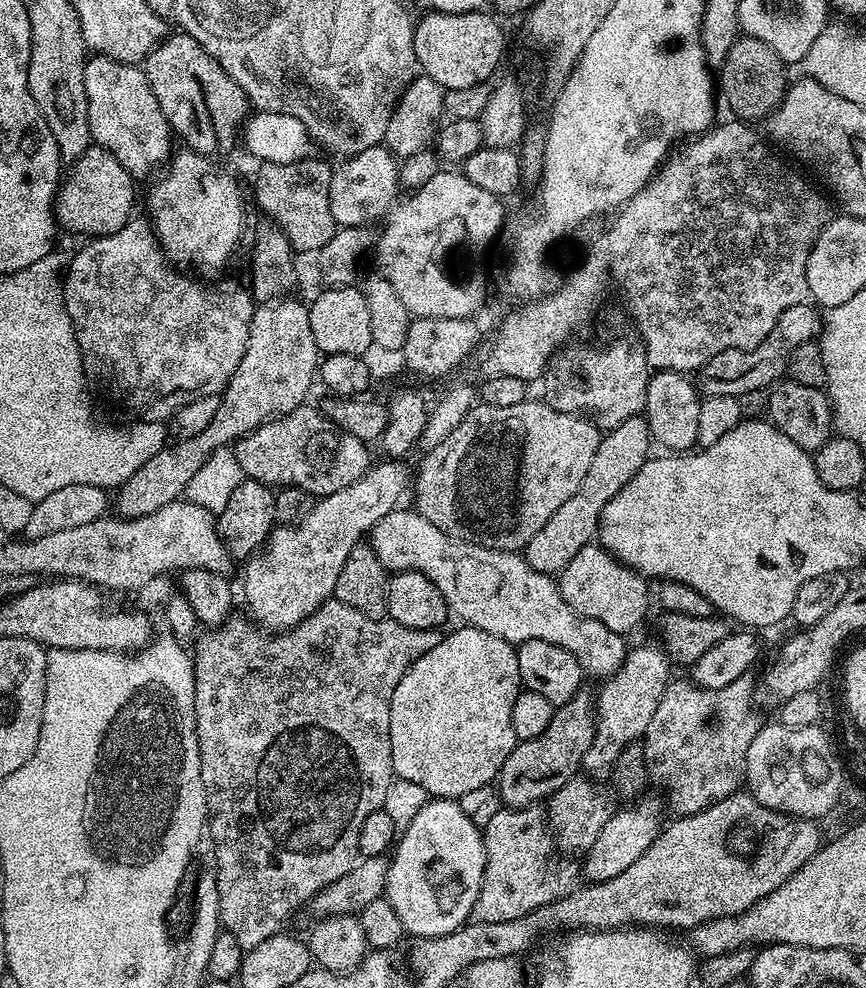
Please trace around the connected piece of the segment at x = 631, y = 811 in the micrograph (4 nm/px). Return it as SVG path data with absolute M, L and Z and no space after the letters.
M641 795L625 803L628 804L625 808L617 807L611 813L609 820L599 831L594 846L590 846L590 850L582 857L582 876L585 881L597 884L610 878L618 878L622 870L627 870L639 856L650 850L650 842L654 842L662 827L662 819L660 820L662 800L659 795L656 795L657 797L648 795Z

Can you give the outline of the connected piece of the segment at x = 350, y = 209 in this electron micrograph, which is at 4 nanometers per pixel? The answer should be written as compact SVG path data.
M377 146L370 150L362 150L358 154L341 159L332 169L330 178L330 214L334 214L334 222L342 228L358 226L376 222L379 216L384 216L392 208L392 203L396 200L396 191L401 191L400 169L397 157L393 156L387 148Z

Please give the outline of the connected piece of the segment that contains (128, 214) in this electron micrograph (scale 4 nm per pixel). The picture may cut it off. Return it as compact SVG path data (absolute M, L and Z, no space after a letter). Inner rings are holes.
M99 146L87 148L80 158L67 169L62 183L59 185L54 201L54 215L57 225L68 232L77 232L83 238L109 236L126 222L133 219L132 207L136 204L136 188L134 178L110 154L110 150Z

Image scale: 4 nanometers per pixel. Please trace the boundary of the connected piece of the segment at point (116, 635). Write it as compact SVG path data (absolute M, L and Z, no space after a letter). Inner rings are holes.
M52 578L49 584L33 583L32 587L11 597L10 604L14 611L14 618L24 623L24 632L8 632L6 638L26 638L39 644L45 649L69 648L70 650L102 650L103 652L123 652L131 654L145 648L153 639L152 624L144 612L135 612L132 608L111 608L104 601L105 593L101 589L84 583L83 580L67 578Z

